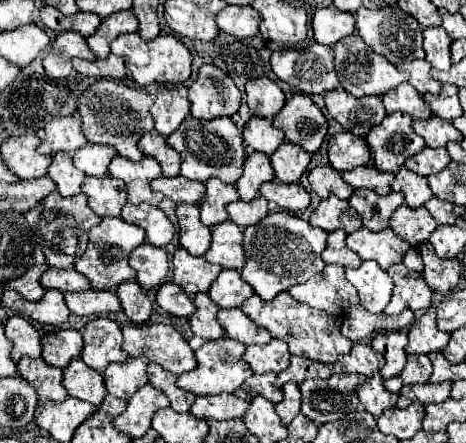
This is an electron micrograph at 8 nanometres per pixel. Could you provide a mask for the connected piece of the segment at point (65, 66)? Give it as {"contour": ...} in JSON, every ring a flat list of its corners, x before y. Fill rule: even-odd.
{"contour":[[62,32,56,36,52,52,46,54,44,68,52,78,66,78,72,72,72,58,96,60,78,32]]}

